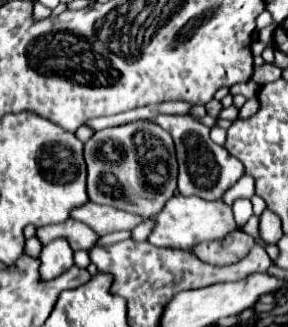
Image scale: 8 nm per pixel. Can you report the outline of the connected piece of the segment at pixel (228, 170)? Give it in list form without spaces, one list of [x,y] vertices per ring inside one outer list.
[[[158,115],[154,121],[166,129],[176,145],[178,157],[178,191],[182,195],[200,195],[204,199],[220,199],[228,187],[232,187],[242,175],[244,167],[220,145],[210,139],[210,129],[190,115]]]

